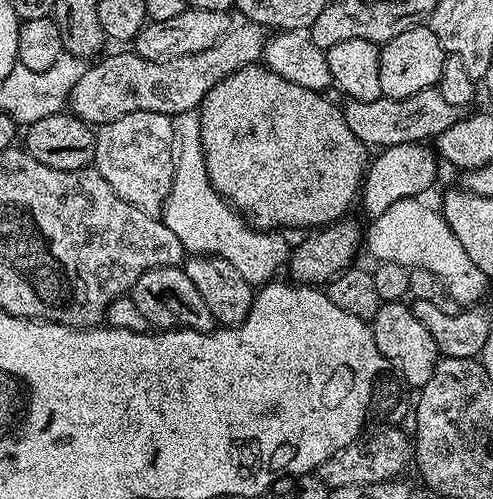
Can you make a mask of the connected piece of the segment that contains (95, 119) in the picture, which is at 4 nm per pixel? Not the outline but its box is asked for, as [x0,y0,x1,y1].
[69,20,268,127]

